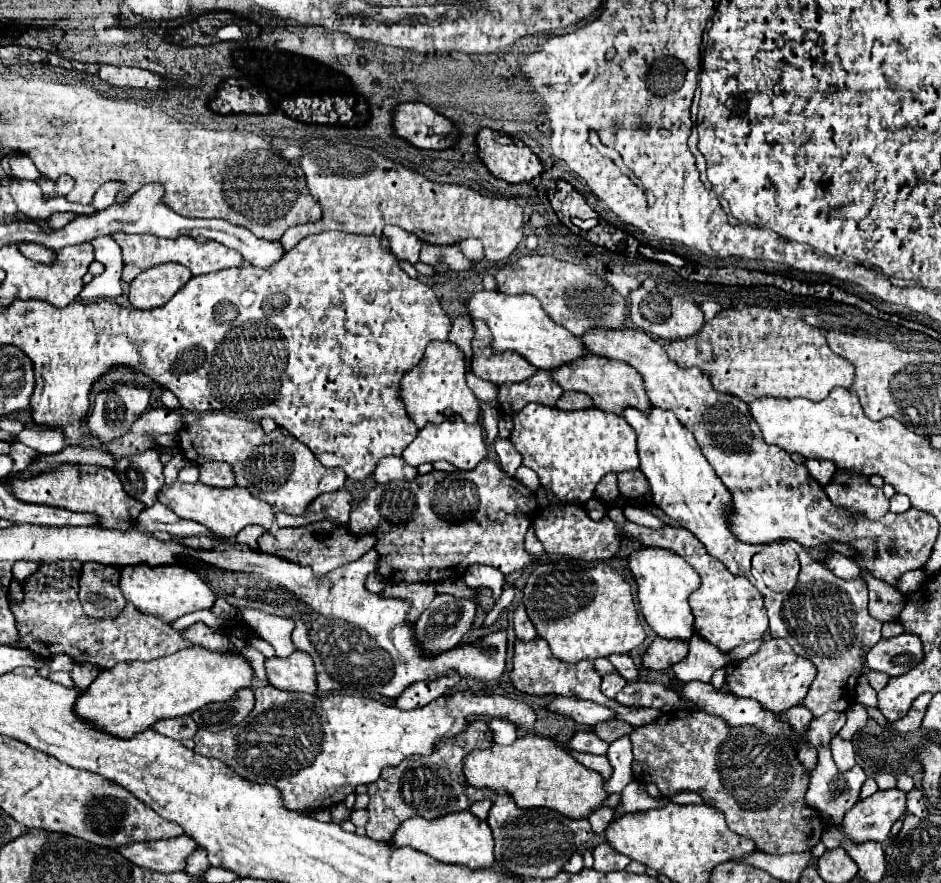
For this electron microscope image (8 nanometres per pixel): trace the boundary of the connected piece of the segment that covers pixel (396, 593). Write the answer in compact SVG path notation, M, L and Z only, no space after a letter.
M387 582L386 588L382 590L384 596L404 598L412 602L412 610L408 614L408 620L416 620L432 602L437 595L433 583L409 583L408 582Z

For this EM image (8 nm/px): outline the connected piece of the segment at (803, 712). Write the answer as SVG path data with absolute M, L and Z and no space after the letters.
M798 704L796 708L790 708L788 712L784 712L784 718L792 722L796 732L804 732L804 726L812 720L812 712L808 712L808 708Z

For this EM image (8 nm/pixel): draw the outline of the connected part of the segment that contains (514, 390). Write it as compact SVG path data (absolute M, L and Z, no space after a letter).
M536 370L534 376L530 376L524 382L512 382L500 386L500 410L504 414L516 414L530 402L540 402L546 406L554 406L556 400L562 396L562 388L552 380L548 372Z

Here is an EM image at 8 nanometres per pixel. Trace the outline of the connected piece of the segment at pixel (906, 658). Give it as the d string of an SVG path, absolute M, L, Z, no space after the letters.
M914 634L880 638L880 642L874 644L866 654L868 666L888 676L900 676L910 668L914 668L920 660L922 660L922 642Z

